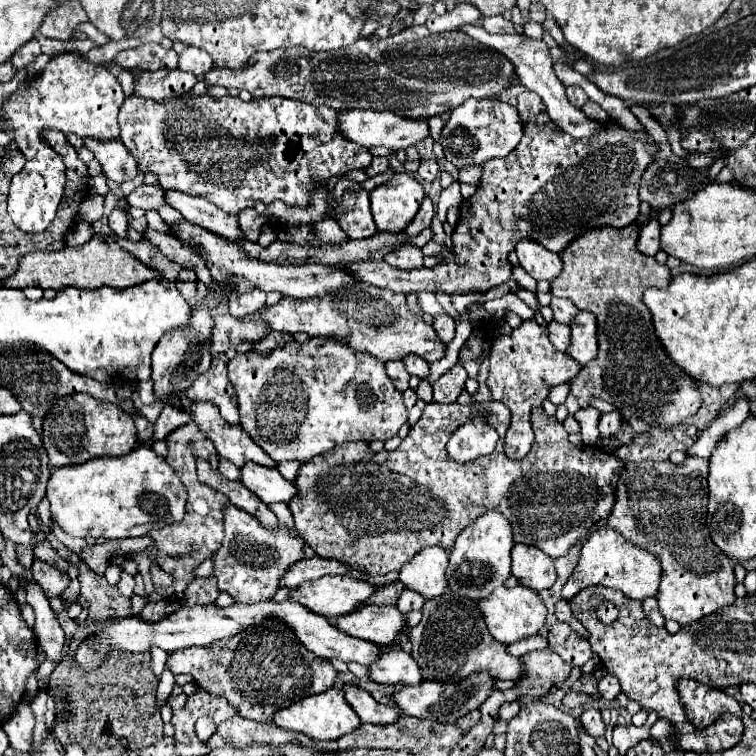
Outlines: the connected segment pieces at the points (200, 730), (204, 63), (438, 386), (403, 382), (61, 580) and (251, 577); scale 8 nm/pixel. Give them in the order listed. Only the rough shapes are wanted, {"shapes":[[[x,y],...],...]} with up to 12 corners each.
{"shapes":[[[199,718],[195,730],[201,742],[215,732],[213,722]],[[189,46],[179,54],[179,70],[207,74],[211,56]],[[453,366],[433,384],[433,402],[455,402],[467,380],[463,366]],[[389,360],[387,374],[399,392],[409,388],[409,376],[401,360]],[[33,562],[35,582],[49,598],[69,586],[67,574]],[[227,506],[219,590],[271,600],[305,540]]]}

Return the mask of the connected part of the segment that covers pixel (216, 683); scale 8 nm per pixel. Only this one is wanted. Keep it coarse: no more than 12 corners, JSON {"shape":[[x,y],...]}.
{"shape":[[275,618],[169,656],[243,718],[329,690],[337,672]]}

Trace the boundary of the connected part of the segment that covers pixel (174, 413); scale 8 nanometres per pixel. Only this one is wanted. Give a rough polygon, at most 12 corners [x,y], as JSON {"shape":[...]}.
{"shape":[[165,406],[153,424],[153,444],[171,430],[191,422],[191,414],[175,406]]}

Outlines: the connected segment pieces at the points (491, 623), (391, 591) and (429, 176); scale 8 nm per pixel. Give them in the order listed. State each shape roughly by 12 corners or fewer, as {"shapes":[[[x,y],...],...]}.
{"shapes":[[[501,586],[481,600],[499,642],[539,634],[543,598],[535,590]],[[397,580],[379,586],[369,604],[397,604],[405,586]],[[421,160],[419,178],[433,182],[439,172],[437,160]]]}

